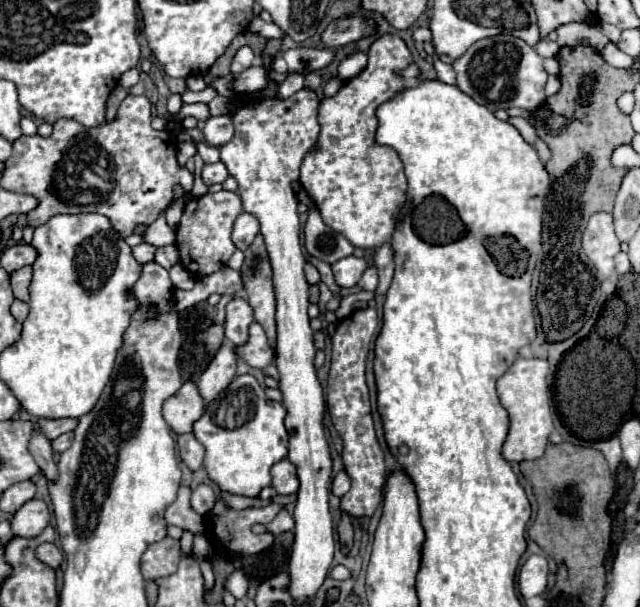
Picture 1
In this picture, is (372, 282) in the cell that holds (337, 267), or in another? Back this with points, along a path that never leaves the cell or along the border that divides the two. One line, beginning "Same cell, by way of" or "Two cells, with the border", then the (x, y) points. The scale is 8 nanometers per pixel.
Two cells, with the border (357, 286), (358, 280), (362, 277), (362, 274), (367, 270), (367, 267), (369, 265)

